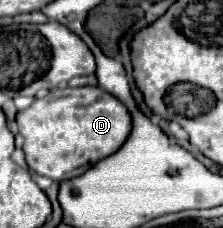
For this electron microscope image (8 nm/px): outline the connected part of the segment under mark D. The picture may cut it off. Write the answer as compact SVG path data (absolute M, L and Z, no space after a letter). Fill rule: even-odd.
M99 86L53 90L17 114L19 132L25 138L23 152L29 168L55 182L71 180L87 172L97 160L115 154L131 134L129 108Z

